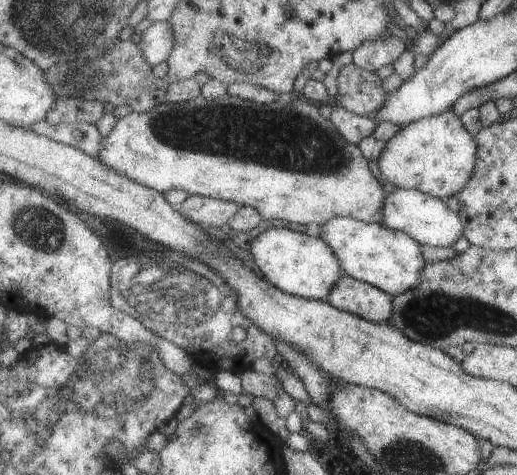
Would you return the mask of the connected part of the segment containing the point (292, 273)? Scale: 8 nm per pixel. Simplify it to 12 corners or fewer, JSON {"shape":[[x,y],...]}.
{"shape":[[270,228],[250,255],[282,291],[329,301],[346,275],[321,237]]}

